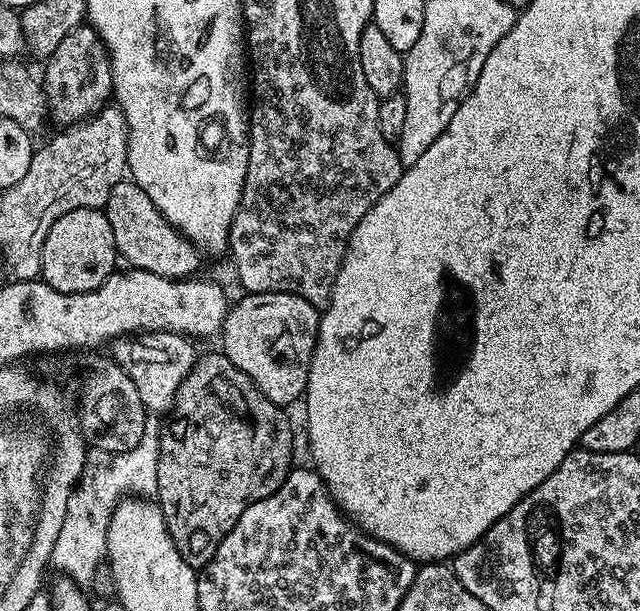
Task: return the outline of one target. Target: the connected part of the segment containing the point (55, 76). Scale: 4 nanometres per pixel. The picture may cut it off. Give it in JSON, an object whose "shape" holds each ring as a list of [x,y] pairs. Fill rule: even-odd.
{"shape":[[[92,25],[77,27],[44,60],[43,86],[49,102],[49,115],[60,125],[74,125],[93,118],[110,102],[113,94],[113,70],[109,64],[109,51]]]}

